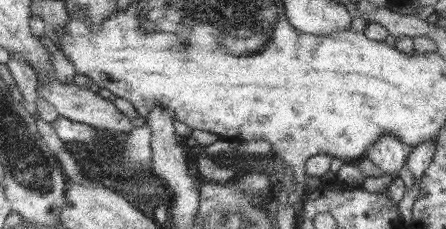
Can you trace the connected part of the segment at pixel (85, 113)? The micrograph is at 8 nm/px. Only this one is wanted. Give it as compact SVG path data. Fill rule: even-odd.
M52 81L46 85L40 84L38 95L43 96L47 102L53 105L59 116L90 125L100 132L111 133L111 135L128 134L134 128L131 120L120 112L113 102L101 97L98 93L93 93L88 88Z

